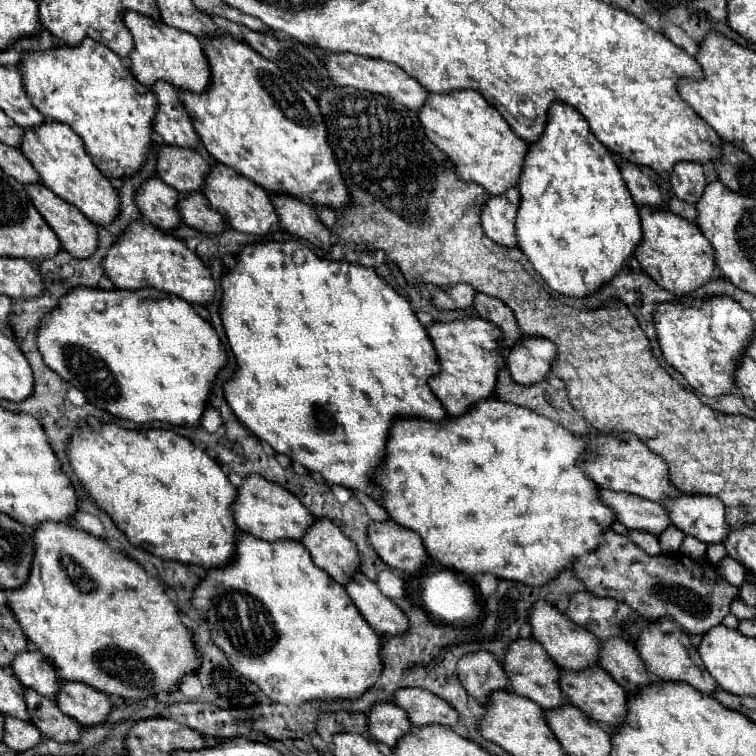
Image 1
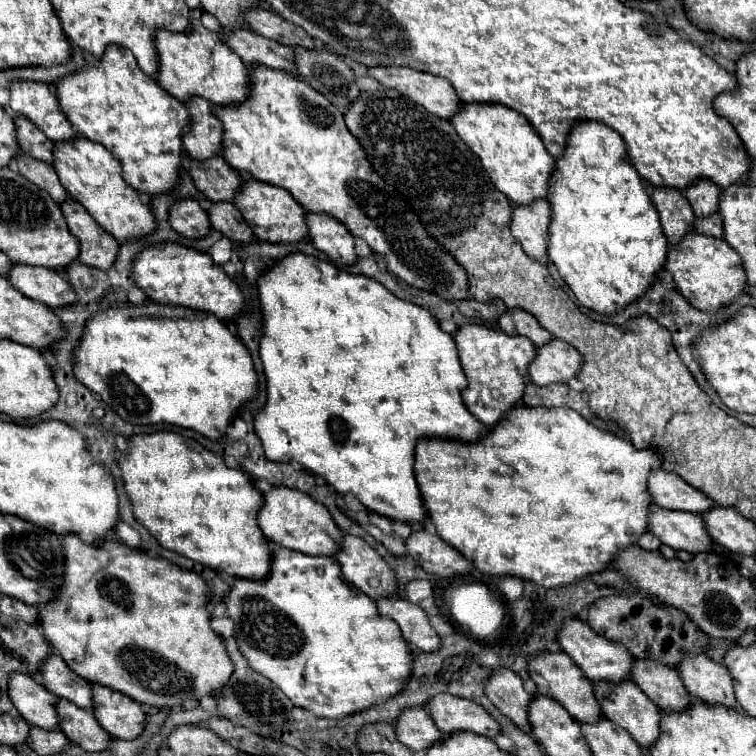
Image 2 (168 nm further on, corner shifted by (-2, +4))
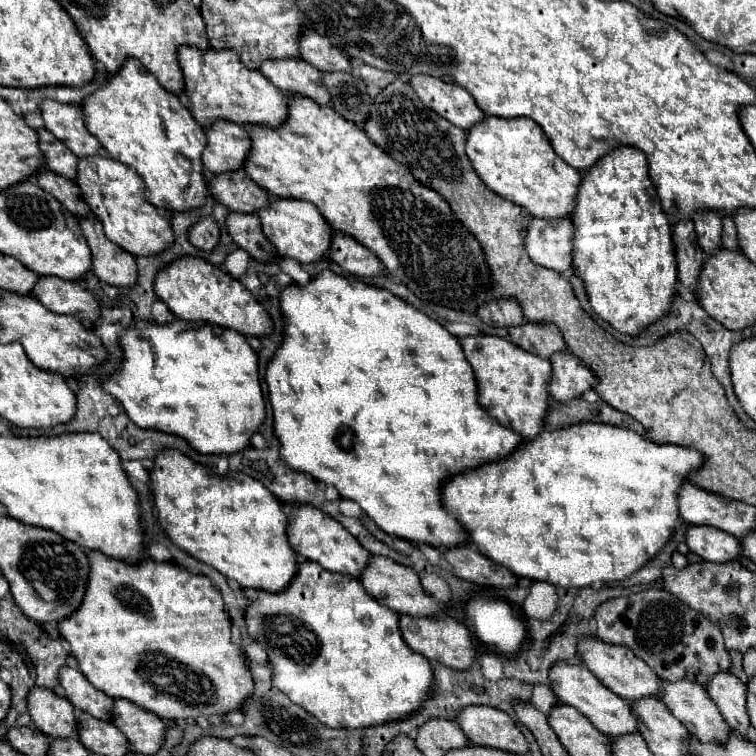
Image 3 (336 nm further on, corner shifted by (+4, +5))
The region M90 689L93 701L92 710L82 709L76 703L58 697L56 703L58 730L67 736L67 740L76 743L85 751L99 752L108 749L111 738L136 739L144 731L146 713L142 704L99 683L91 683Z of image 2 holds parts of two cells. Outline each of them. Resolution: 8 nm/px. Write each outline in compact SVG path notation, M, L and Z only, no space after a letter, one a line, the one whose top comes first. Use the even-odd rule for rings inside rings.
M91 683L90 689L93 717L112 738L136 739L144 731L146 713L142 704L99 683Z
M58 697L56 710L58 730L67 736L67 740L89 752L108 749L112 737L97 723L92 710L82 709L63 697Z

